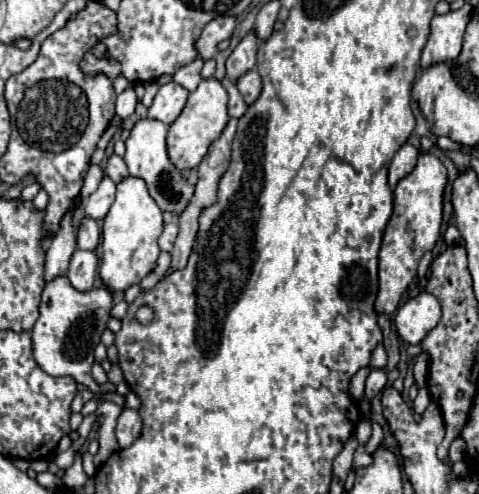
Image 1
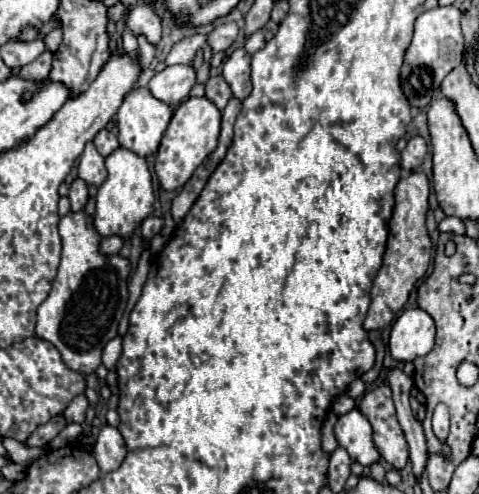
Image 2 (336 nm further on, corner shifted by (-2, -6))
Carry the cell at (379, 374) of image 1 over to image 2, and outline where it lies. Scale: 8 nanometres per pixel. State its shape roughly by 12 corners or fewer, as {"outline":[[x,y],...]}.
{"outline":[[358,409],[338,417],[334,437],[352,461],[380,459],[372,427]]}

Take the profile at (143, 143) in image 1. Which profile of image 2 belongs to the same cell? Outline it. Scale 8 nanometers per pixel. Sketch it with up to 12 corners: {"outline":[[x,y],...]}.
{"outline":[[136,87],[118,109],[118,141],[156,153],[172,107]]}

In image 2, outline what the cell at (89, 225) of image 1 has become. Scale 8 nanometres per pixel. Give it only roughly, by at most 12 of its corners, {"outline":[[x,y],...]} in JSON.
{"outline":[[80,177],[72,181],[68,197],[74,211],[88,201],[88,187]]}

